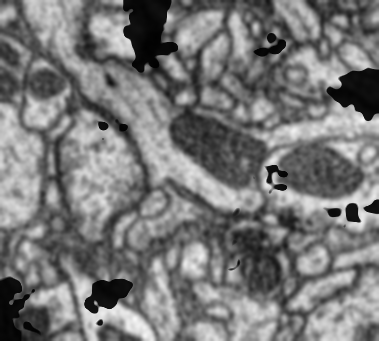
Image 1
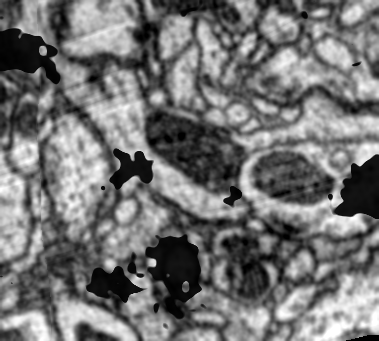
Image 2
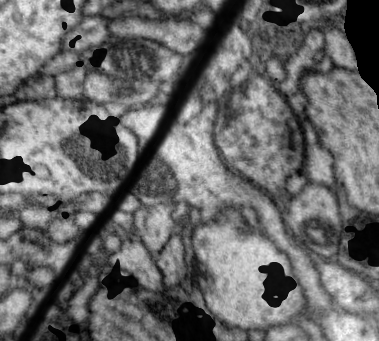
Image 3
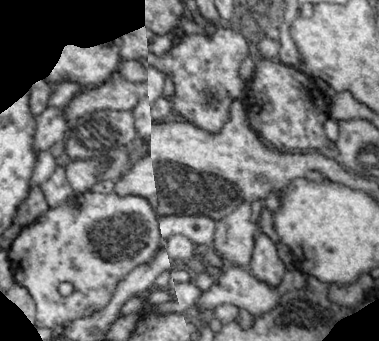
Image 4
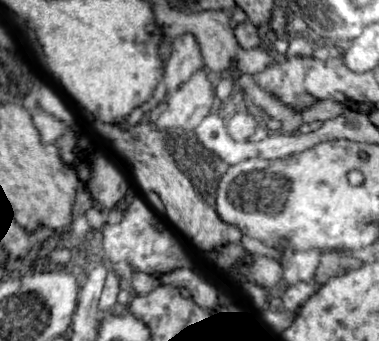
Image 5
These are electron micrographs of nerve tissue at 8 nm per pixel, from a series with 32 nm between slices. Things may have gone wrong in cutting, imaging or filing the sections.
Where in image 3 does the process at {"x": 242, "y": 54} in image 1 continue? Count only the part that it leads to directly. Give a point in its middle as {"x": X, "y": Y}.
{"x": 135, "y": 258}

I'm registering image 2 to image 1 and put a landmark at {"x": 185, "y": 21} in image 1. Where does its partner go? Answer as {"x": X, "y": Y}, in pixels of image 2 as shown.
{"x": 165, "y": 19}

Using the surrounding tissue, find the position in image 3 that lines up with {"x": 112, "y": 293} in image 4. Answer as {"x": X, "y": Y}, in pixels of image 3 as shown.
{"x": 74, "y": 198}

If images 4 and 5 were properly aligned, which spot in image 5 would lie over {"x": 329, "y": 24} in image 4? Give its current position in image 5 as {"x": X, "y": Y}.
{"x": 28, "y": 202}

